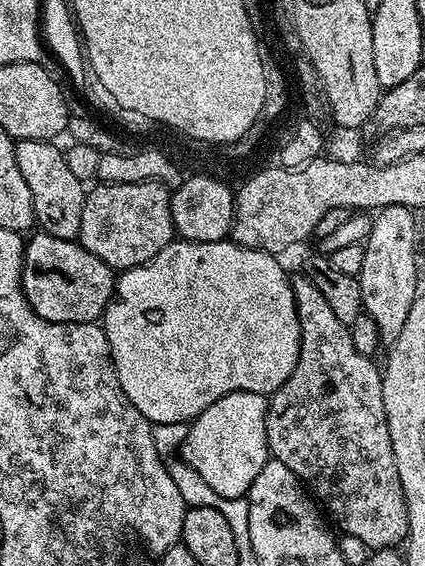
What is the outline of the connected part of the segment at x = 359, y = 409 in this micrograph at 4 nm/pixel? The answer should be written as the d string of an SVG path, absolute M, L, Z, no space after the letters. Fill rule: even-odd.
M298 274L297 277L294 275L291 283L293 285L297 321L301 327L301 353L295 362L295 370L291 374L291 378L287 382L283 382L283 386L279 386L279 390L268 397L267 442L269 443L270 457L283 462L283 466L287 466L287 470L291 470L301 479L302 485L320 501L324 511L330 517L333 515L337 519L338 526L342 528L340 531L344 535L359 538L359 541L365 543L369 550L376 550L378 548L396 549L398 547L397 543L400 540L402 543L409 535L409 519L407 518L407 510L405 509L403 486L399 486L399 474L395 470L395 454L391 454L391 434L387 434L387 414L383 414L382 369L378 365L376 368L373 365L374 361L370 357L359 354L359 350L355 350L355 346L351 342L348 324L344 324L331 311L331 306L327 306L327 298L323 298L319 286L312 284L309 281L309 277L304 274Z

